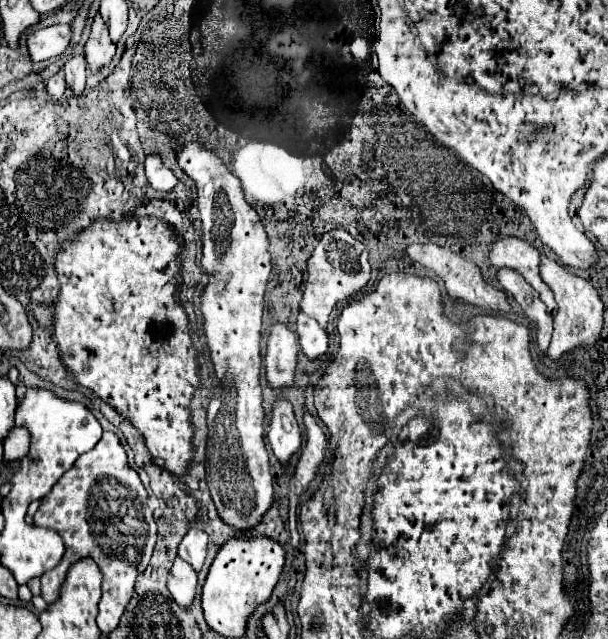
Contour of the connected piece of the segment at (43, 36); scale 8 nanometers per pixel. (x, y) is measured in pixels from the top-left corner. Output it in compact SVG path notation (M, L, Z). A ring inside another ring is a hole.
M52 25L36 29L26 37L28 57L34 63L58 57L66 51L68 41L70 41L70 25Z

